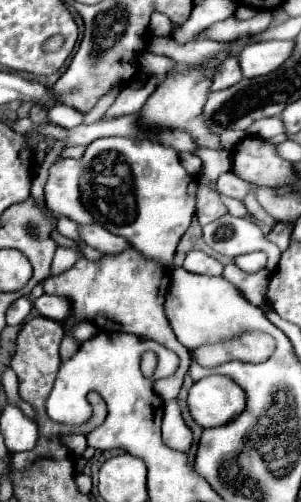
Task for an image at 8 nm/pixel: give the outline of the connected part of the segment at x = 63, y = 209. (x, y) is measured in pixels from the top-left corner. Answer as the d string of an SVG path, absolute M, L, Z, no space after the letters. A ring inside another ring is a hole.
M77 160L57 162L57 166L55 166L57 176L51 176L51 170L49 170L49 178L47 178L47 184L45 184L45 202L55 214L65 216L65 218L69 218L69 220L73 220L77 224L87 224L87 222L95 222L95 218L91 218L89 210L81 204L81 194L79 194L81 168L81 163L77 162Z

